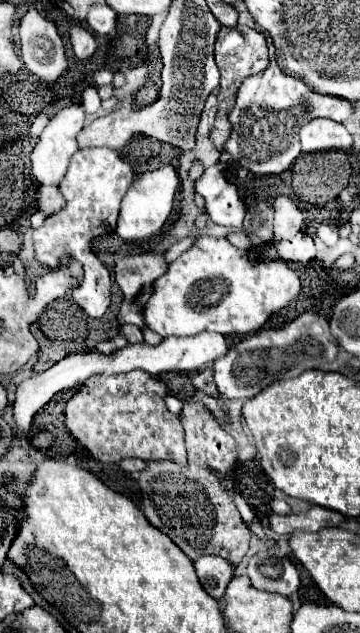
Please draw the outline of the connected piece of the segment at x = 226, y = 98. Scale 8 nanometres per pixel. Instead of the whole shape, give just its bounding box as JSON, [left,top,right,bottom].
[211,27,267,151]

